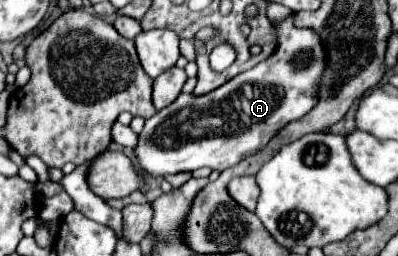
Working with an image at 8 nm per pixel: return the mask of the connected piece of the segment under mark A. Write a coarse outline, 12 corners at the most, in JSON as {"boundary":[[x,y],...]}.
{"boundary":[[294,16],[268,60],[146,120],[138,168],[222,172],[316,106],[326,52]]}

